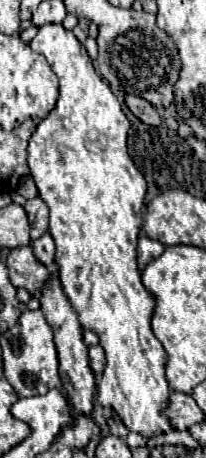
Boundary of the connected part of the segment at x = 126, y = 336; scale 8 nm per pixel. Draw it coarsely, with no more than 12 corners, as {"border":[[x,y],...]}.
{"border":[[63,25],[27,161],[59,281],[107,367],[97,401],[169,429],[137,269],[147,183],[129,119]]}

